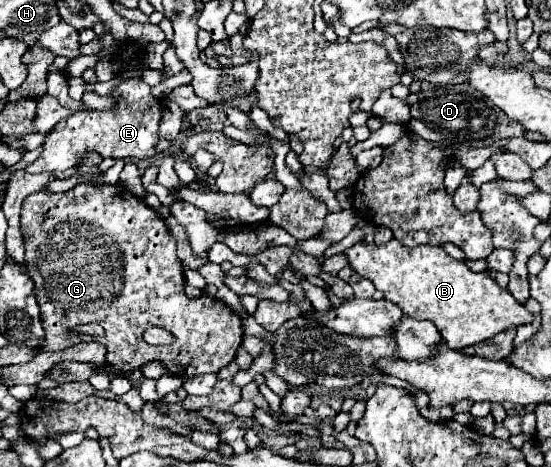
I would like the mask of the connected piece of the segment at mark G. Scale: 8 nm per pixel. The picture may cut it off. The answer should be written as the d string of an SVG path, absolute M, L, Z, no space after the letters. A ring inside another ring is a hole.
M91 185L75 187L67 195L39 191L29 195L21 207L21 233L25 239L25 267L35 283L35 297L41 307L41 323L45 329L45 341L39 347L43 351L59 351L83 341L97 341L105 345L105 365L117 373L127 375L149 361L161 361L171 375L195 377L203 373L219 373L235 359L243 341L241 317L233 313L219 299L189 299L183 289L183 265L175 253L175 239L169 233L163 217L151 209L143 199L131 193L123 185ZM99 323L105 329L103 337L79 337L67 331L75 325ZM147 327L161 327L169 331L175 341L171 345L151 347L143 341Z

